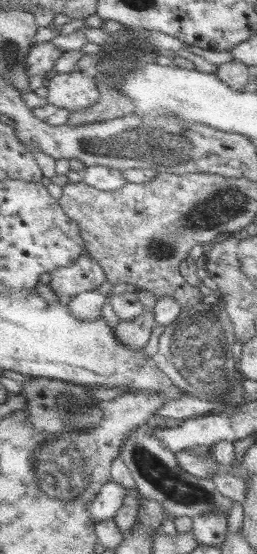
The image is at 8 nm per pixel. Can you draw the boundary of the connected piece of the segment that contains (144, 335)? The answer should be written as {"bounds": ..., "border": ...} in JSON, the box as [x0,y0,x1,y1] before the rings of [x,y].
{"bounds":[115,311,159,351],"border":[[[145,311],[135,320],[121,320],[115,328],[117,336],[132,349],[143,351],[149,344],[155,326],[159,326],[156,311]]]}

